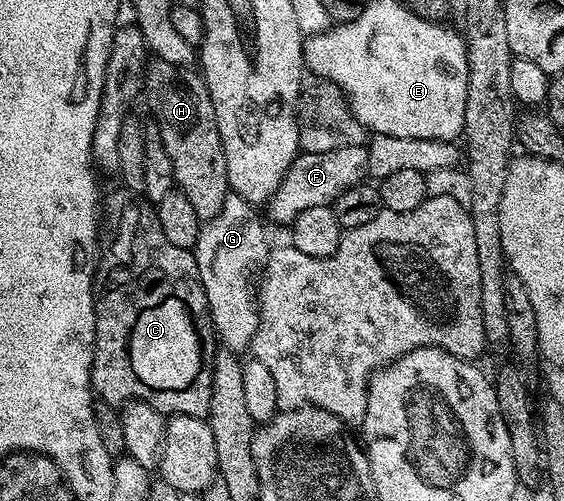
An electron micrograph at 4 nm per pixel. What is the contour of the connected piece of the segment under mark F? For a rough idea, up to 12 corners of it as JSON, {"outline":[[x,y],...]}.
{"outline":[[363,145],[300,152],[266,216],[283,227],[364,180]]}

